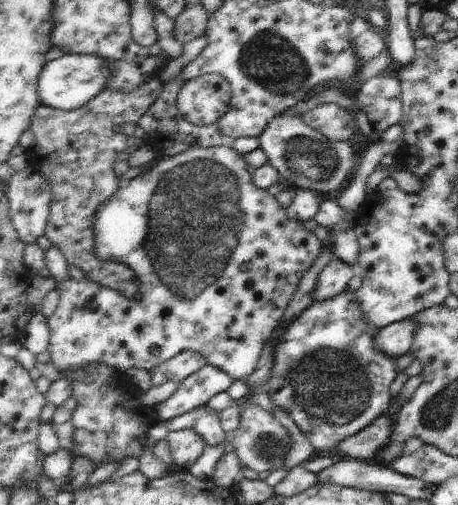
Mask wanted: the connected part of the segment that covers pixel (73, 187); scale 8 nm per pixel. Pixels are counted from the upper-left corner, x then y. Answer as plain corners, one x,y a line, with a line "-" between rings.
153,77
131,93
105,89
79,111
65,111
41,105
39,111
35,111
35,119
31,125
31,131
35,135
33,151
45,153
39,155
39,169
53,187
51,217
45,235
51,237
55,247
65,253
67,261
73,267
81,269
87,279
111,287
127,295
129,299
141,291
141,279
125,263
101,261
95,255
95,223
103,205
107,205
125,187
125,183
119,181
121,177
115,173
115,163
119,161
117,157
129,147
129,137
125,133
117,133
115,127
121,123
139,123
149,113
149,109
153,109
155,99
161,93
163,83
159,81
159,77

